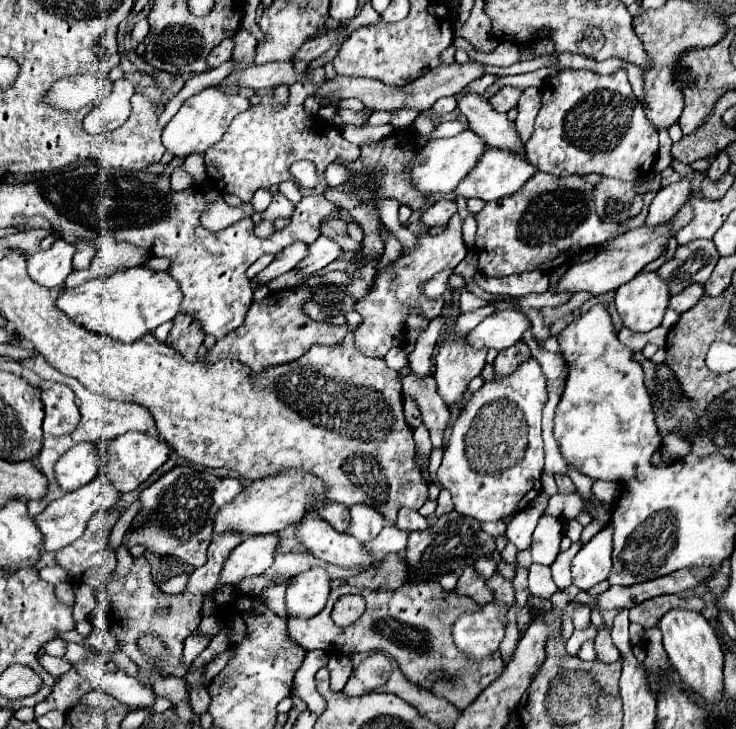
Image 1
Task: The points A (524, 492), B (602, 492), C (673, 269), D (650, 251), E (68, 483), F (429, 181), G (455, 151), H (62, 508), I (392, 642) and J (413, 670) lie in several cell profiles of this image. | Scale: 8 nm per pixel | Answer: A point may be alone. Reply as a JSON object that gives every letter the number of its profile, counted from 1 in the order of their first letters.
{"A":1,"B":2,"C":3,"D":4,"E":5,"F":6,"G":6,"H":7,"I":8,"J":8}

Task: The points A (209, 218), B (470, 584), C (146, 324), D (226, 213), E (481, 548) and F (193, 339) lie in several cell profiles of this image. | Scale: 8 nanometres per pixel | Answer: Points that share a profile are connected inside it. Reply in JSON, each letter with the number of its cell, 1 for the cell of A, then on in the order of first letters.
{"A":1,"B":2,"C":3,"D":1,"E":4,"F":5}

